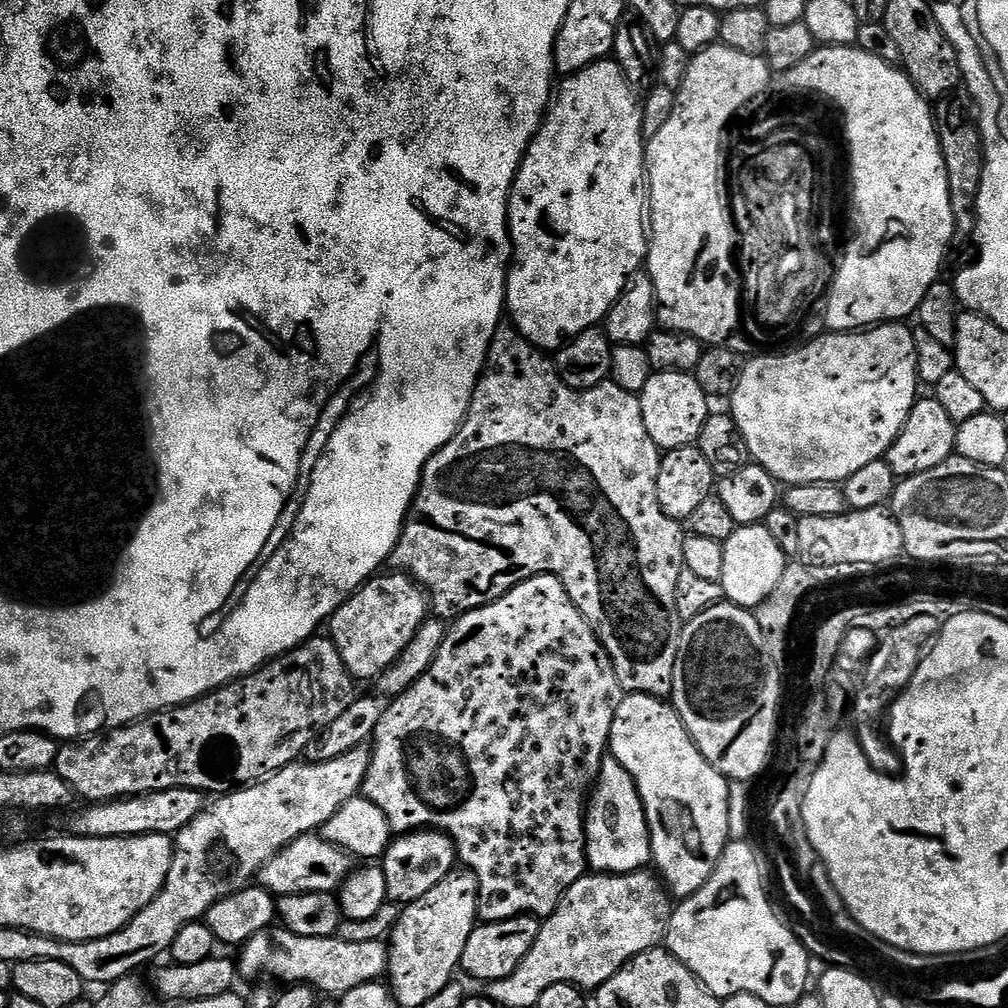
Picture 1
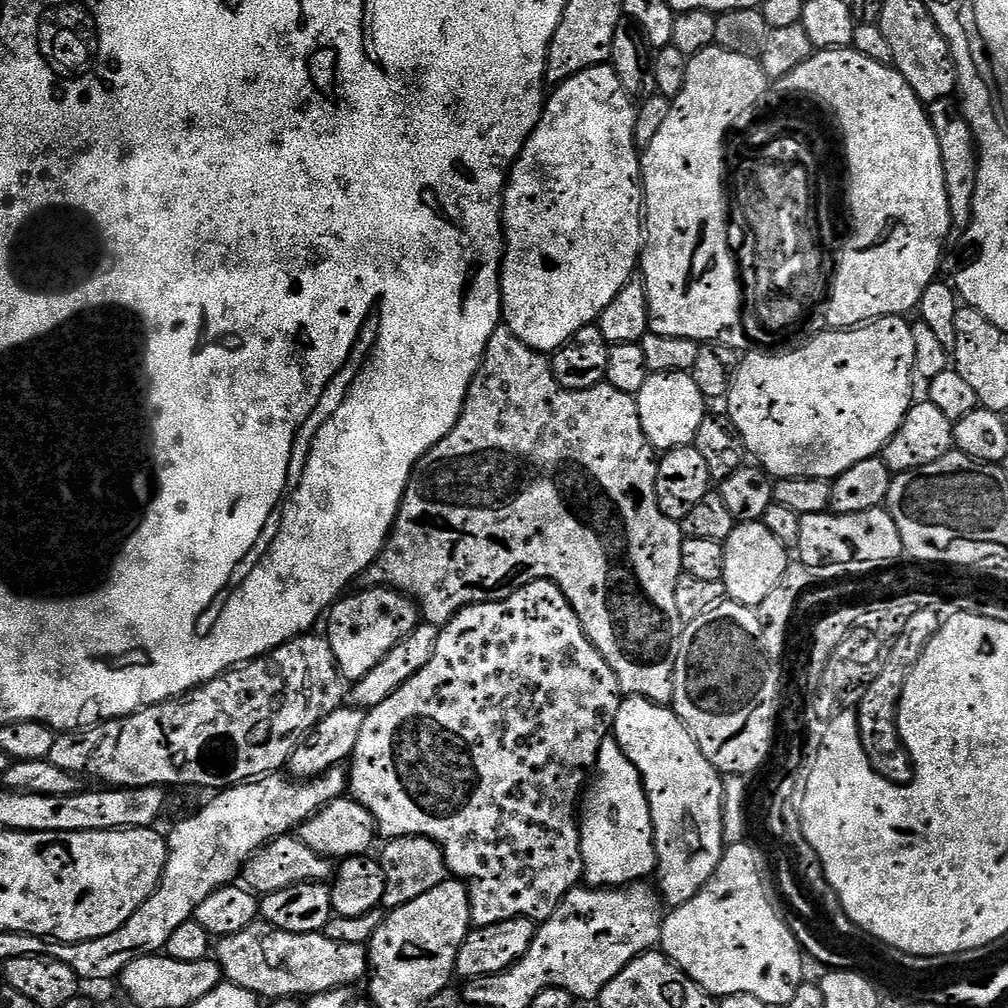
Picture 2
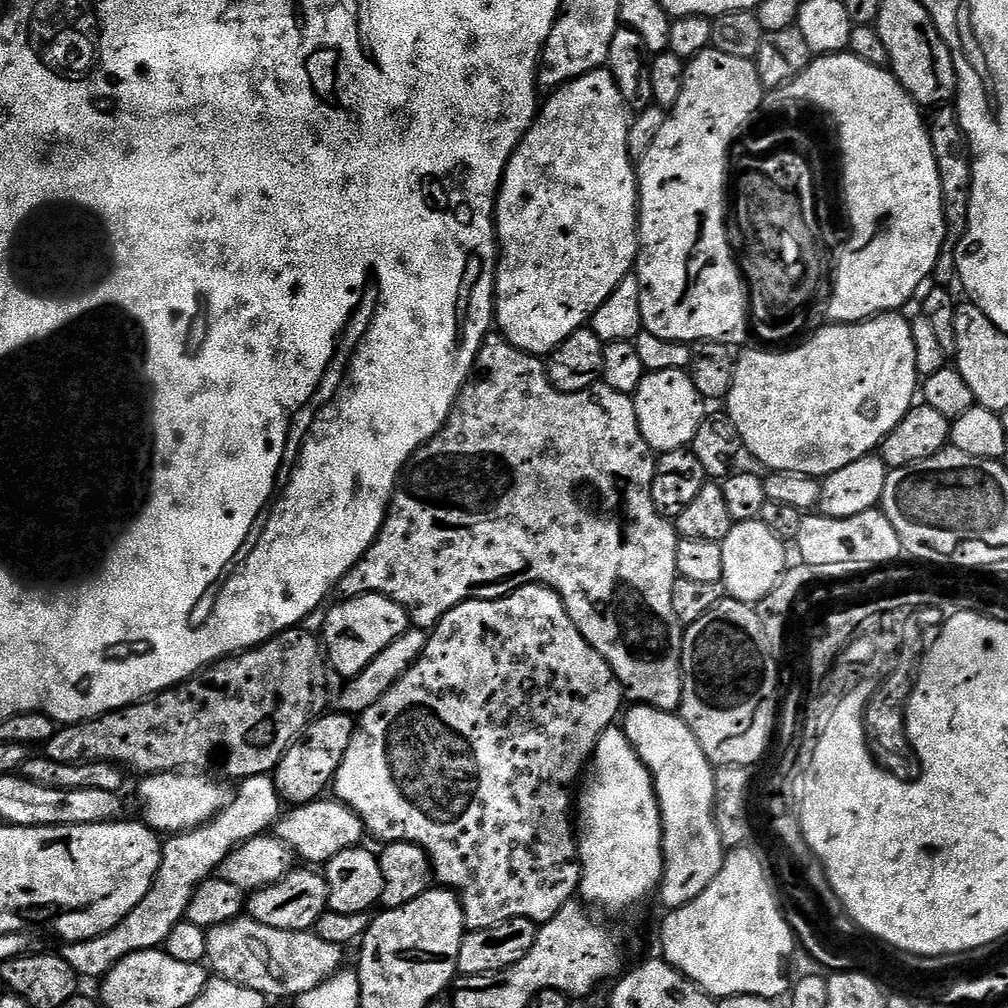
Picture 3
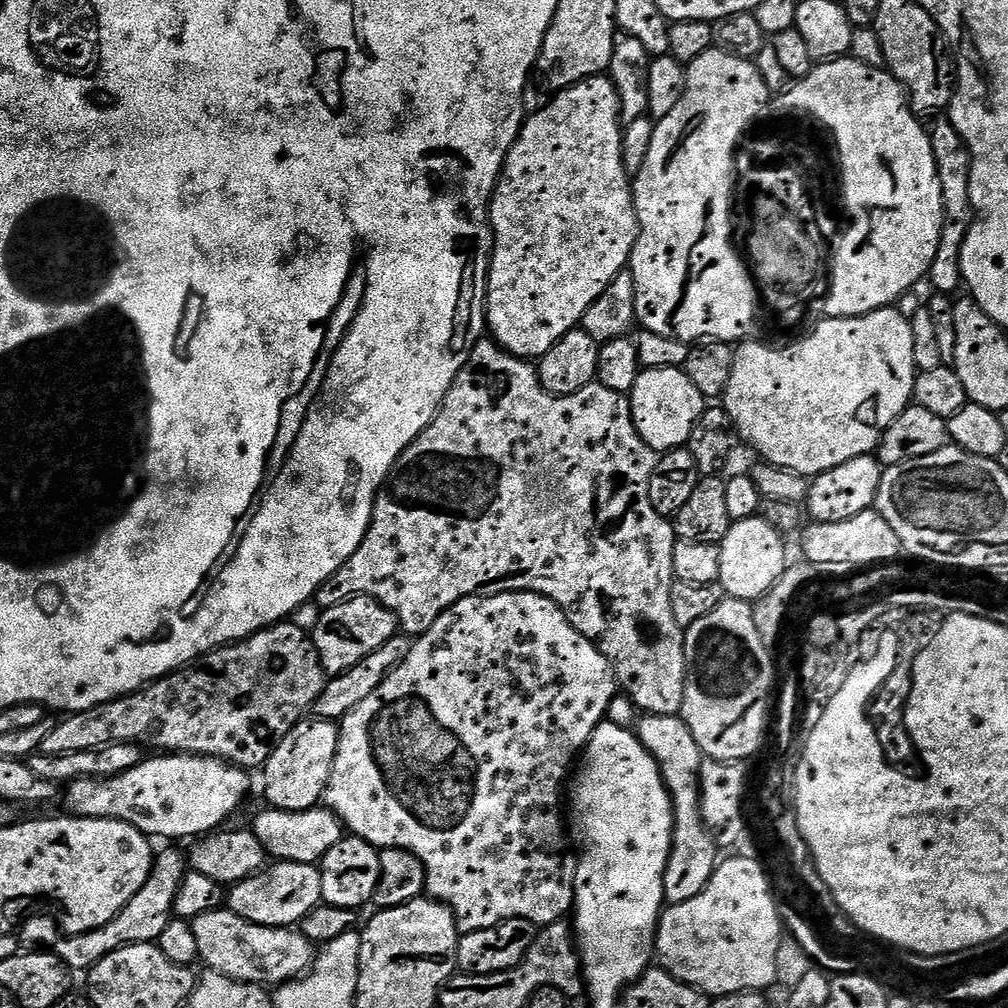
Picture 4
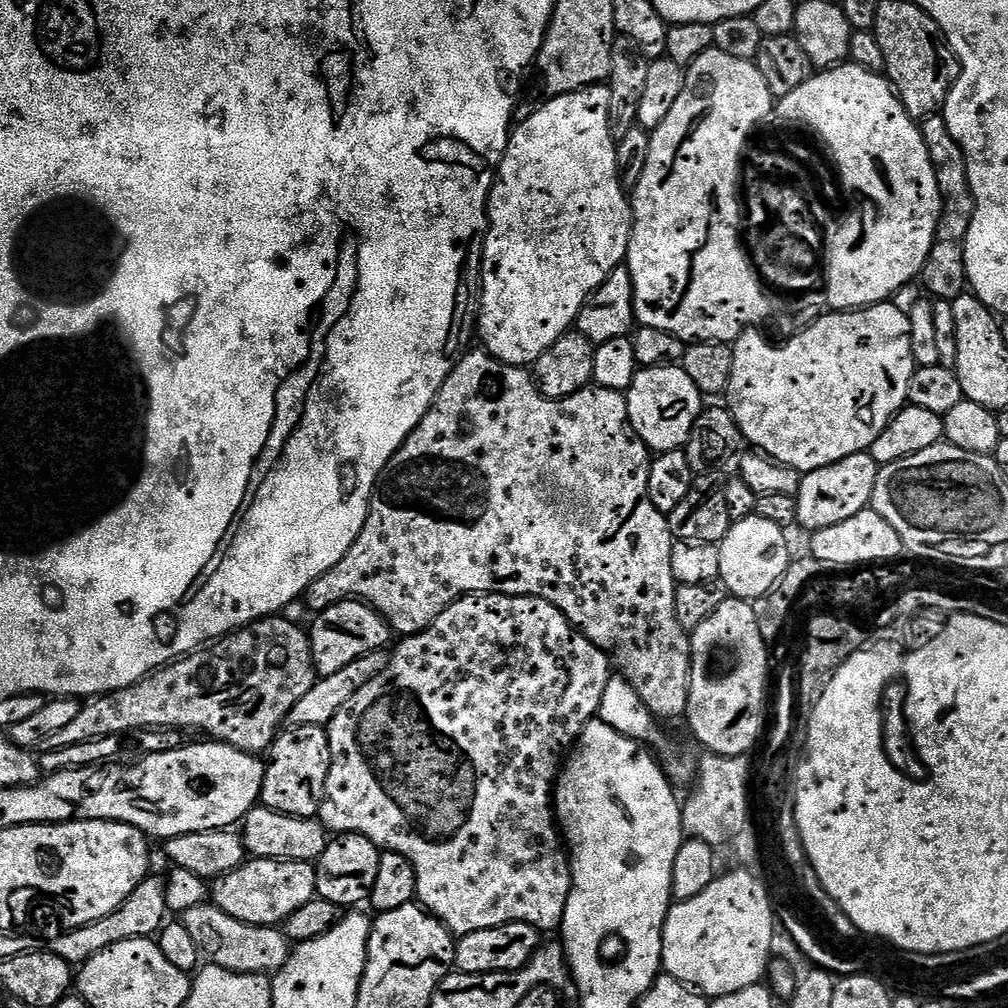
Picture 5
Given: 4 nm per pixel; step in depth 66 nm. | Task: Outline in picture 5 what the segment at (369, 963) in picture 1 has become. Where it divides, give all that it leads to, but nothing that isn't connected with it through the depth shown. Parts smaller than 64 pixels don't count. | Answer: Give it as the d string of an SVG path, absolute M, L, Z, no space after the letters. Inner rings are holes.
M205 902L194 910L186 910L182 914L182 923L190 930L190 938L194 938L201 954L226 970L259 976L275 974L290 959L290 941L279 927L238 922L238 918L230 918L230 914L216 907L215 903Z

